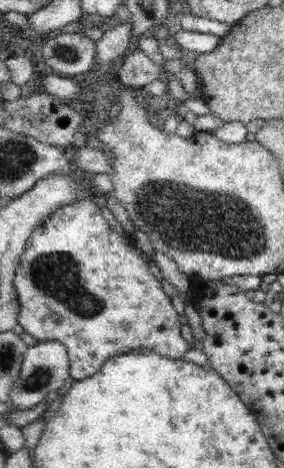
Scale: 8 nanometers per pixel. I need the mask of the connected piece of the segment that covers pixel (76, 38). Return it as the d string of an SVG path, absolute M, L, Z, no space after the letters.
M80 32L44 38L42 57L56 75L72 78L97 66L95 41Z

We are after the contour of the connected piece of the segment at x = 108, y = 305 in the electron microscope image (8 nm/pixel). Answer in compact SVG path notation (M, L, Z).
M87 196L86 198L75 200L69 205L63 205L62 208L55 210L51 217L47 218L41 225L38 225L38 228L31 232L22 256L19 258L19 266L13 276L14 292L17 293L18 305L20 305L17 324L26 331L26 334L36 338L38 342L58 341L62 343L68 353L69 373L73 380L82 380L92 376L95 372L98 372L99 368L110 356L125 354L126 352L138 350L154 351L167 359L178 360L183 358L184 354L190 350L190 347L188 347L188 341L180 335L181 323L178 321L179 314L176 314L176 310L172 308L172 304L170 304L171 298L168 298L166 294L160 294L160 281L150 274L148 260L144 262L143 255L140 250L136 252L136 250L124 246L124 237L110 228L108 222L100 213L100 207L92 198Z

